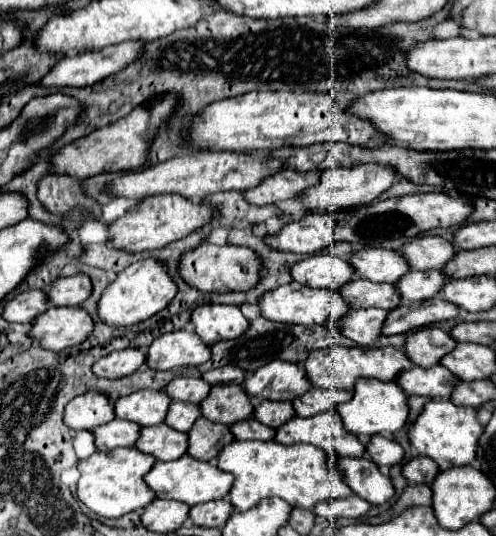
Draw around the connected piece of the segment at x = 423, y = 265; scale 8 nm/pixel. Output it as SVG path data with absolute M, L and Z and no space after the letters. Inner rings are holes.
M424 235L424 237L416 237L410 243L400 247L402 257L406 259L410 269L418 269L418 271L426 271L426 269L442 269L456 253L458 249L438 237L438 235Z

